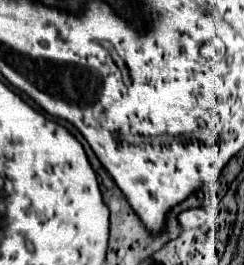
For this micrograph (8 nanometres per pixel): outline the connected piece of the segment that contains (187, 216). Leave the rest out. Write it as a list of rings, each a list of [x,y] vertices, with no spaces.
[[[192,208],[192,210],[184,210],[178,214],[178,222],[182,228],[198,228],[206,222],[206,212],[200,208]]]

